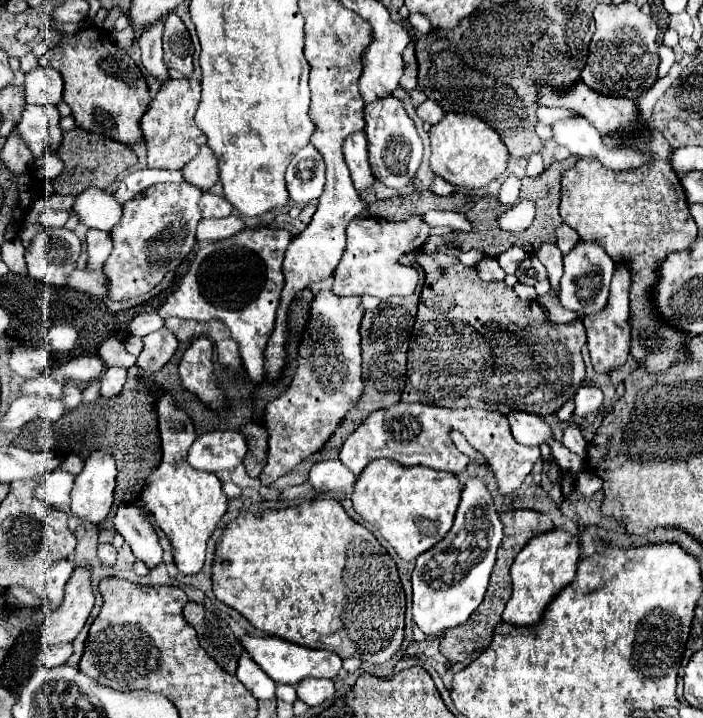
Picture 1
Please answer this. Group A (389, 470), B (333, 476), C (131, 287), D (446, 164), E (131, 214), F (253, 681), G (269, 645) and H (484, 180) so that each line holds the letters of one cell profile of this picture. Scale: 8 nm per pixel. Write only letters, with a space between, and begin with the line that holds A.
A
B
C E
D H
F
G

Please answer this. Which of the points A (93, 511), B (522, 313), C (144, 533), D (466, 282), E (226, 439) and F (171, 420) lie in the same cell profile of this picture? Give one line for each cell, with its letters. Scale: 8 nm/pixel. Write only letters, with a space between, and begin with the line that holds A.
A
B D
C
E
F

